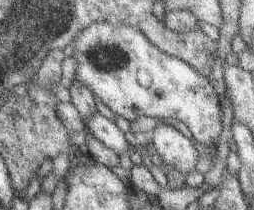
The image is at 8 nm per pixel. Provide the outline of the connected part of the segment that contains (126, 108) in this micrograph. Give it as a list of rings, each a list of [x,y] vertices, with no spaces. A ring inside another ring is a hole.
[[[99,21],[87,27],[79,37],[72,41],[75,45],[74,58],[79,65],[76,69],[76,79],[79,79],[85,87],[89,87],[101,104],[102,108],[109,113],[115,113],[130,121],[135,121],[139,117],[156,117],[160,122],[166,119],[182,121],[192,132],[193,138],[197,143],[205,145],[217,145],[223,133],[223,105],[221,105],[221,96],[217,96],[217,89],[211,83],[209,77],[205,77],[189,65],[183,59],[165,53],[159,49],[155,42],[152,42],[143,33],[142,29],[131,27],[131,25],[115,25],[108,21]]]

